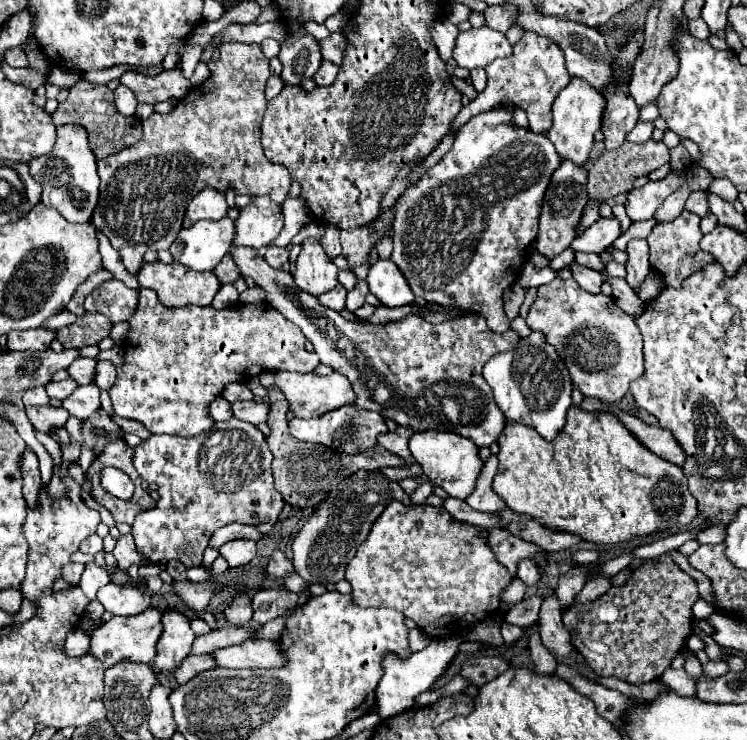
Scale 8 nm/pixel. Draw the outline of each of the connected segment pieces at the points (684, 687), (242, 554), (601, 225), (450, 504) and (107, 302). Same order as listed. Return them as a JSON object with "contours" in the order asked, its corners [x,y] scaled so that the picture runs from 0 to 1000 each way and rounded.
{"contours":[[[[893,903],[885,914],[885,919],[909,941],[930,941],[930,922],[917,911],[917,905]]],[[[309,730],[299,735],[293,743],[296,743],[296,751],[304,757],[307,768],[317,768],[317,765],[333,762],[341,754],[344,735],[339,730]]],[[[802,295],[797,303],[791,303],[786,311],[780,311],[767,327],[764,335],[775,341],[807,341],[818,332],[823,322],[831,319],[826,295]]],[[[604,670],[596,673],[593,686],[614,705],[625,705],[625,708],[633,708],[633,711],[673,711],[668,705],[665,695],[633,689],[622,676],[614,676],[614,673],[604,673]]],[[[146,378],[127,389],[111,408],[114,422],[135,422],[151,438],[173,432],[183,419],[186,395],[170,389],[159,378]]]]}

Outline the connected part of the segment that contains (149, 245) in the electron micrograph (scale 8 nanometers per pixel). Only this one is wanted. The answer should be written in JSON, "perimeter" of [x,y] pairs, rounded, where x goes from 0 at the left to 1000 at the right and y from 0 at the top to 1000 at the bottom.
{"perimeter":[[[341,58],[297,59],[293,70],[293,81],[277,84],[282,103],[266,116],[266,124],[257,126],[257,132],[242,132],[234,149],[229,146],[229,151],[224,154],[199,157],[191,165],[191,189],[130,219],[135,251],[122,303],[146,322],[149,332],[159,341],[165,359],[178,373],[183,373],[186,362],[191,359],[191,343],[197,338],[216,338],[232,330],[234,319],[242,311],[250,276],[266,257],[288,254],[296,262],[312,257],[315,262],[363,265],[368,276],[376,278],[387,259],[390,238],[384,227],[360,219],[347,192],[347,173],[357,146],[355,111],[363,103],[360,81],[352,76],[349,62]]]}

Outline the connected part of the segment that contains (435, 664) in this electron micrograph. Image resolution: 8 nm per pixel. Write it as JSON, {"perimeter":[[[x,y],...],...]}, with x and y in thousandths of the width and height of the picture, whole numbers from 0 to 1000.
{"perimeter":[[[598,862],[598,865],[580,865],[572,876],[566,876],[564,881],[556,881],[545,892],[534,892],[529,884],[521,884],[513,892],[515,911],[513,911],[502,935],[510,973],[518,973],[518,970],[531,968],[542,959],[550,959],[556,954],[556,943],[561,938],[577,932],[577,927],[593,914],[593,908],[598,905],[598,900],[604,897],[604,892],[612,884],[612,876],[614,876],[614,865]]]}

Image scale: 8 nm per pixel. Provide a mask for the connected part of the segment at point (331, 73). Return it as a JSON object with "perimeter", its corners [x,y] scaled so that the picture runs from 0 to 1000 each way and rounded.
{"perimeter":[[[432,81],[432,84],[430,84],[430,89],[427,89],[427,95],[424,95],[424,97],[422,97],[422,103],[419,103],[422,114],[424,114],[424,116],[440,116],[440,114],[448,108],[451,95],[454,95],[454,92],[451,92],[448,86],[443,86],[443,84]]]}

